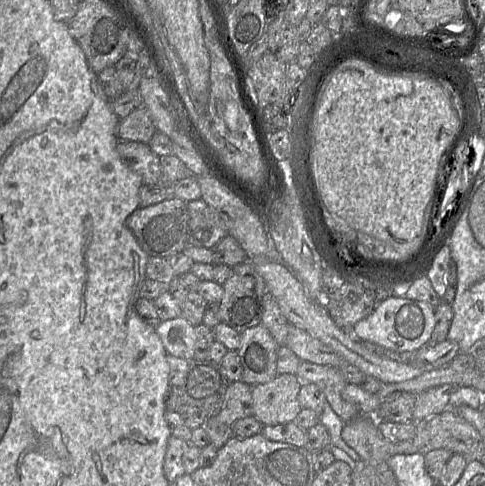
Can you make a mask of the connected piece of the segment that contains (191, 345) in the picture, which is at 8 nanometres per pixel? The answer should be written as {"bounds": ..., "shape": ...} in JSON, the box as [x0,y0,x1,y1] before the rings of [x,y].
{"bounds":[155,318,196,360],"shape":[[[185,318],[161,321],[155,330],[169,355],[185,360],[194,359],[196,335],[194,326]]]}

